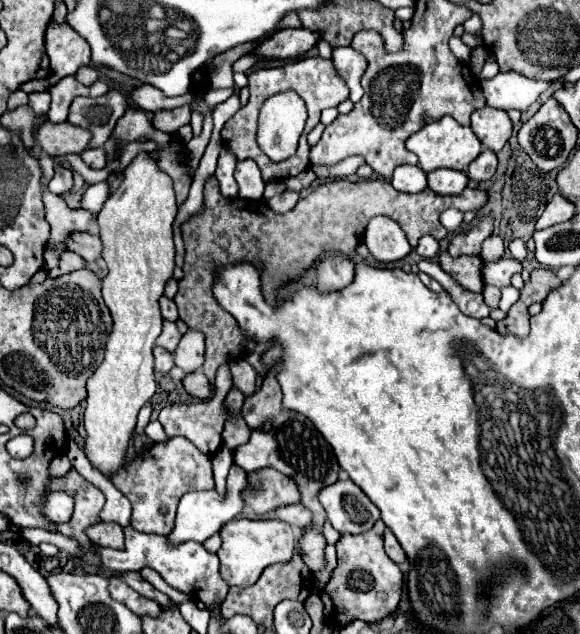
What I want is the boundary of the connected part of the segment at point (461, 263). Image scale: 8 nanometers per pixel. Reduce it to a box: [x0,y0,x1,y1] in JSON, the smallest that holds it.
[438,252,484,292]

